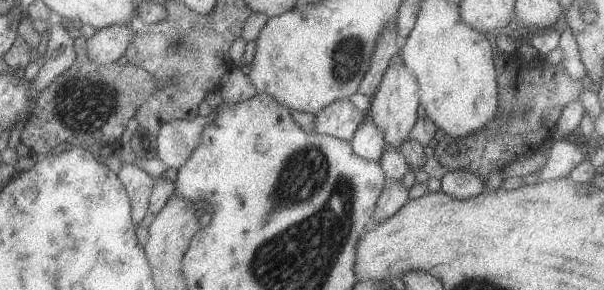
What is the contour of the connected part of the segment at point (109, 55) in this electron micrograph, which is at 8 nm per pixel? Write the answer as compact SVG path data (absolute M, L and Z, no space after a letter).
M131 24L103 27L86 41L87 55L89 59L101 65L122 60L133 39L135 39L135 29Z

